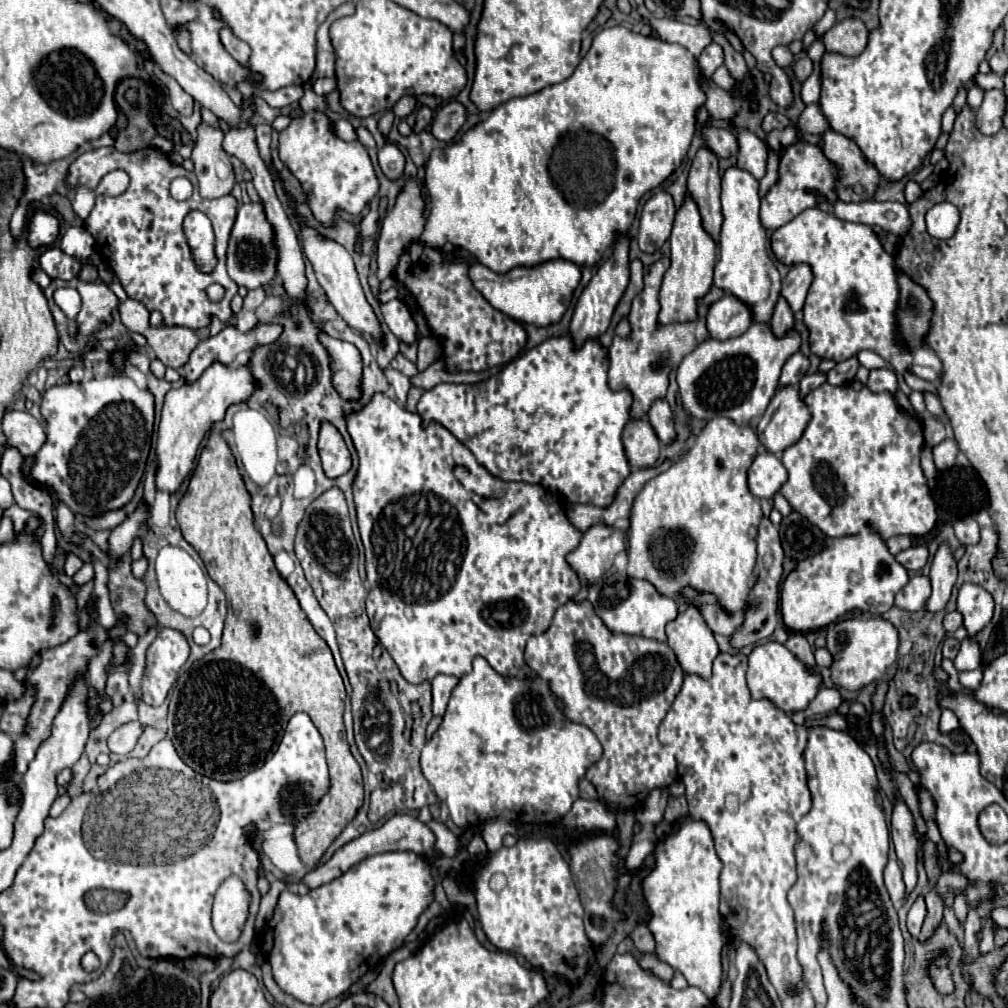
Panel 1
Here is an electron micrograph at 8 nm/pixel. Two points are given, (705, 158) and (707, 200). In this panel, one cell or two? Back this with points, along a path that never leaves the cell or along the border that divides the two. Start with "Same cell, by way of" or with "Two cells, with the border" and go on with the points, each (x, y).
Same cell, by way of (704, 195)

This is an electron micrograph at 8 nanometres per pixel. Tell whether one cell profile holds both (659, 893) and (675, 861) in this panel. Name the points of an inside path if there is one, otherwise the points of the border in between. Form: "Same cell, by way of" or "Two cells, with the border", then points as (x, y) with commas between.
Same cell, by way of (667, 872)

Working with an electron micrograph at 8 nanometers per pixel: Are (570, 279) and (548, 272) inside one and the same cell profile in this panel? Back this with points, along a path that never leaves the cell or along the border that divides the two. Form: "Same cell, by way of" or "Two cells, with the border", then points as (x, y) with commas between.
Same cell, by way of (559, 275)

